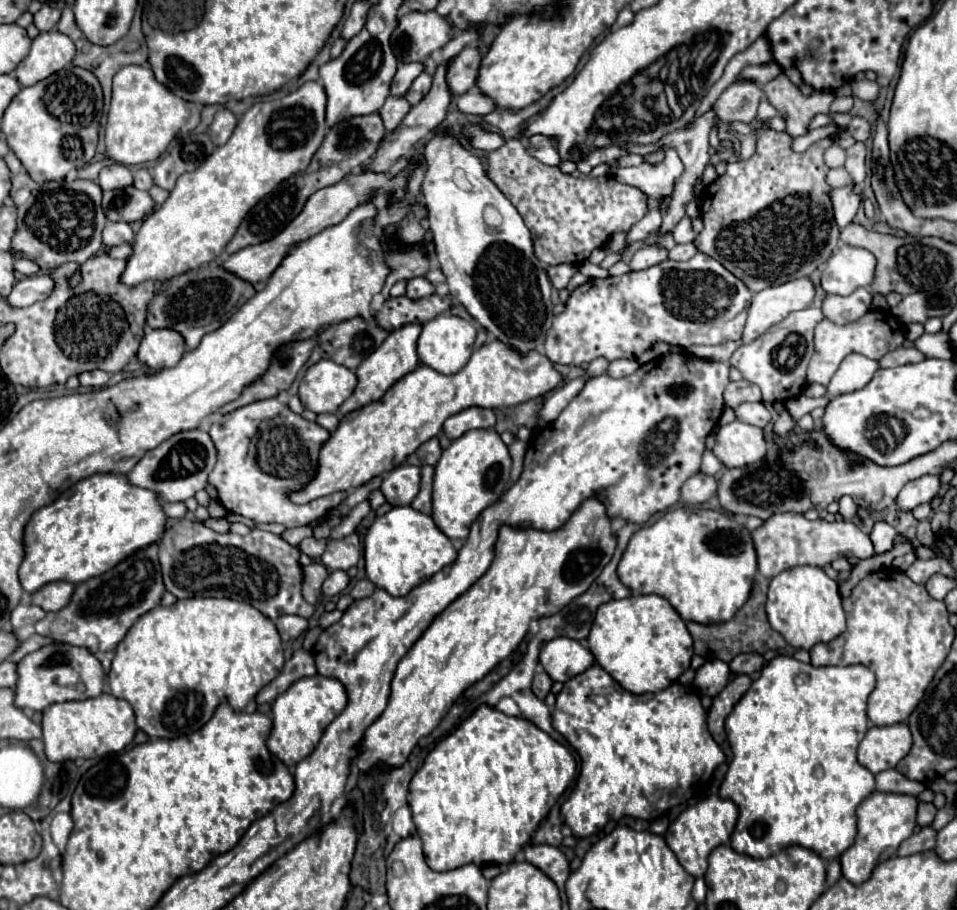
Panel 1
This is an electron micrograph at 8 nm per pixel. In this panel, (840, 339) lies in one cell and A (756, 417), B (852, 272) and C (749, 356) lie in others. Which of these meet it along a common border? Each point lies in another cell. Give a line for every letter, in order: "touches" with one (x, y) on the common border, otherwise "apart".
A: apart
B: apart
C: touches (813, 351)

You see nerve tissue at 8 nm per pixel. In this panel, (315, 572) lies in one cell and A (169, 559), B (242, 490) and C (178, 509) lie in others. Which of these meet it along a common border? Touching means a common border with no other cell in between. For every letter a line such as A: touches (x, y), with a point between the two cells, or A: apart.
A: touches (301, 588)
B: apart
C: apart

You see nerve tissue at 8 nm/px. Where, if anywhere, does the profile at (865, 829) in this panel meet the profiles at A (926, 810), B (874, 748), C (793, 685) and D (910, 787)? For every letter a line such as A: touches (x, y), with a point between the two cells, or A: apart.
A: touches (916, 813)
B: apart
C: touches (856, 823)
D: touches (897, 793)

